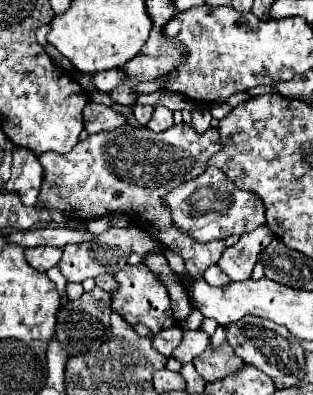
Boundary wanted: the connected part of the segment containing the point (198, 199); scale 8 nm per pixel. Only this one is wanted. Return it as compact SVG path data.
M208 167L196 179L182 183L174 191L166 193L164 203L170 209L174 227L178 227L178 231L190 235L198 243L208 243L212 239L226 239L234 233L242 235L266 223L264 203L260 201L260 197L250 191L234 187L234 183L230 183L230 179L226 179L226 175L216 167Z

